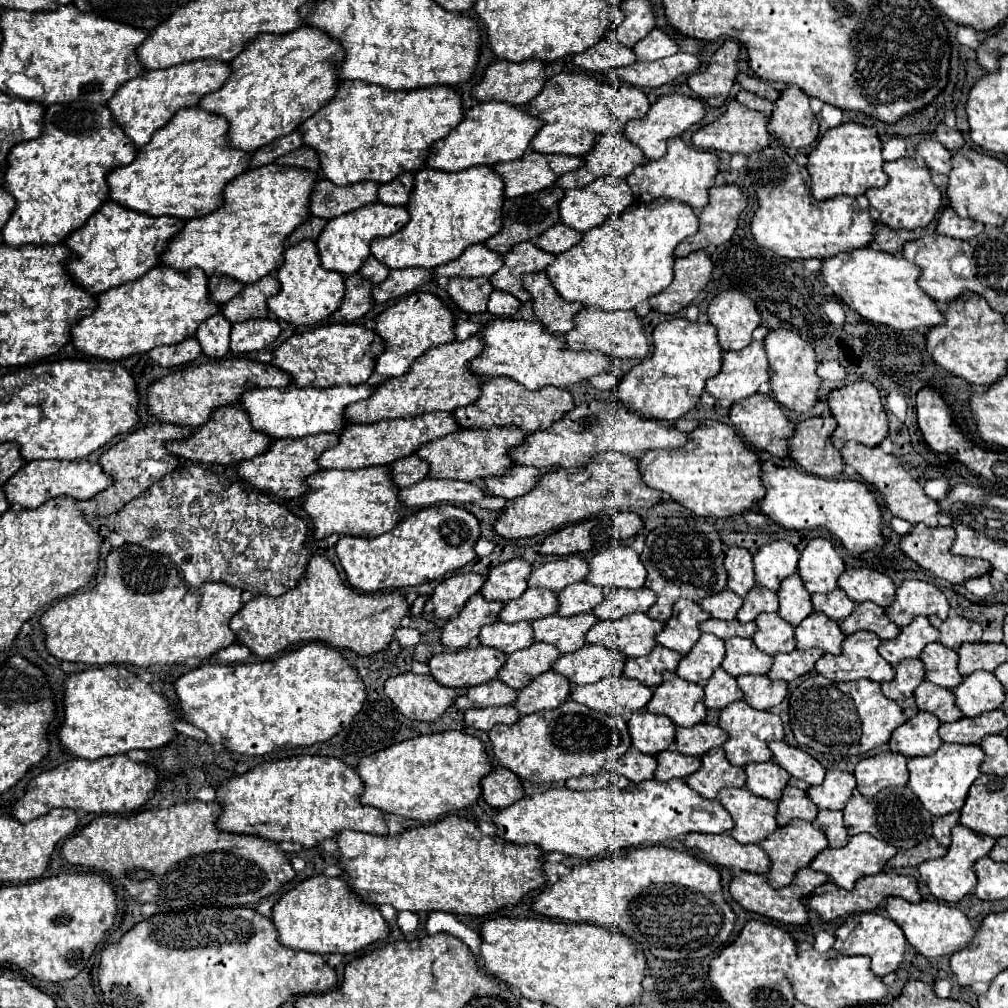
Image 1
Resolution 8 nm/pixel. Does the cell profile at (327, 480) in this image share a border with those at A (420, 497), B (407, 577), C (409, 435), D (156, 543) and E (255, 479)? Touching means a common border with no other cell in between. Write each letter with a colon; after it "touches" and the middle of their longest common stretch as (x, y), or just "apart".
A: touches (398, 498)
B: touches (373, 536)
C: touches (354, 468)
D: touches (309, 528)
E: touches (305, 478)

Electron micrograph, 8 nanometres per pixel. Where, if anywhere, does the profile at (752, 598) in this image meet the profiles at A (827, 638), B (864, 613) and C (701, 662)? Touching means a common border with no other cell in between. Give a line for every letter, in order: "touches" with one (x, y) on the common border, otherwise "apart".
A: apart
B: apart
C: apart

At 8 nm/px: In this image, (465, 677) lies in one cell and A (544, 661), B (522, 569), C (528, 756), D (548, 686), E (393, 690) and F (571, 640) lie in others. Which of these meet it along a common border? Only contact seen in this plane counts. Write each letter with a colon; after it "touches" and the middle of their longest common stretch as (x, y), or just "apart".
A: touches (501, 667)
B: apart
C: apart
D: apart
E: touches (444, 685)
F: apart

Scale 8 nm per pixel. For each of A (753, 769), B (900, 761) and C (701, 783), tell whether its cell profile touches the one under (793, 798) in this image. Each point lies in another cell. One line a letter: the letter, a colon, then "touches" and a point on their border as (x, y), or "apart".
A: touches (781, 792)
B: apart
C: apart

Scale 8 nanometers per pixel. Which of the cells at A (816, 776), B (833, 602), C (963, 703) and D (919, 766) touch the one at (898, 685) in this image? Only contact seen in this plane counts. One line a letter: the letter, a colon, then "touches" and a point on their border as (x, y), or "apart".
A: apart
B: apart
C: apart
D: apart

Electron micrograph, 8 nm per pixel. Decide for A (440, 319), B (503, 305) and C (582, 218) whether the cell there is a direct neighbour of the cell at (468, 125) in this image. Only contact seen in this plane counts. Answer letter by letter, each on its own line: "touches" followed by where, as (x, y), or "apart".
A: apart
B: apart
C: apart

